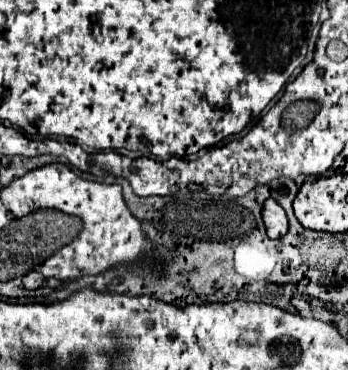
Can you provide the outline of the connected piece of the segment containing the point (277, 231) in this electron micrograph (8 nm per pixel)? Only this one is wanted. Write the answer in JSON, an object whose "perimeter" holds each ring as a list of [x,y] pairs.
{"perimeter":[[[266,199],[264,209],[262,209],[262,219],[264,219],[266,233],[270,239],[280,239],[286,235],[288,219],[286,219],[284,209],[274,199]]]}

